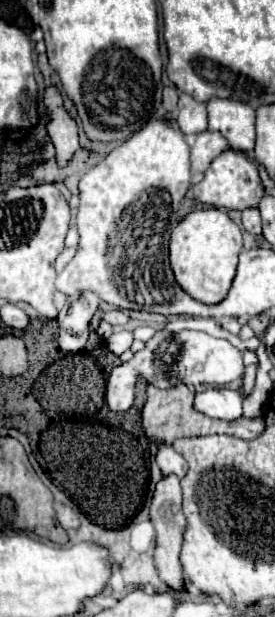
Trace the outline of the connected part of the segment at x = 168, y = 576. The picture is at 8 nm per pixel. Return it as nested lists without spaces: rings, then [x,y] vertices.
[[[176,475],[164,477],[154,491],[152,507],[150,507],[150,519],[156,527],[156,551],[154,551],[154,561],[160,573],[160,579],[172,589],[172,591],[186,591],[184,587],[184,571],[180,565],[180,547],[182,547],[182,537],[186,531],[186,519],[182,513],[182,489],[180,489],[180,479]]]

